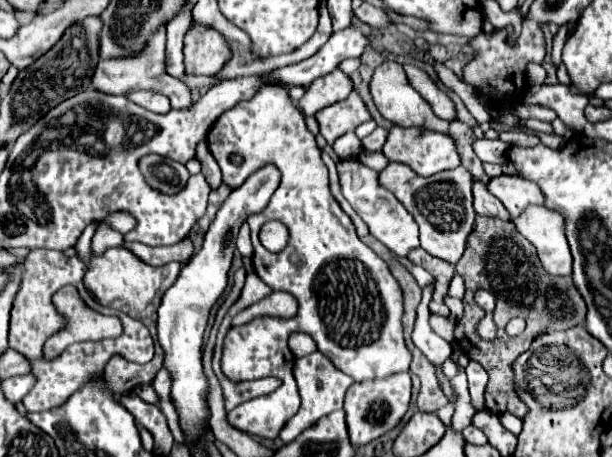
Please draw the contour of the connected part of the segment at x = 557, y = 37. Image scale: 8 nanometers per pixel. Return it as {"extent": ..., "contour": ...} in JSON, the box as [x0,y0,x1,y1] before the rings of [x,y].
{"extent":[551,25,571,67],"contour":[[[562,25],[558,32],[553,36],[553,45],[552,45],[552,53],[551,57],[556,67],[561,63],[561,55],[564,44],[566,43],[566,39],[570,36],[571,32],[565,33],[565,25]]]}

